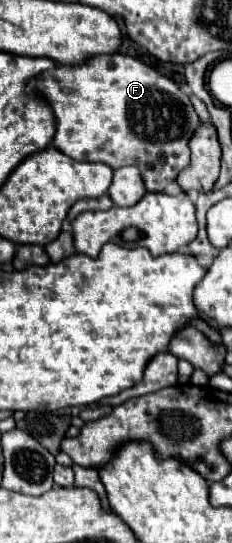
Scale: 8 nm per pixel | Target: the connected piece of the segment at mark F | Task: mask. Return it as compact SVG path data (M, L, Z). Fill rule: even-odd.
M92 55L73 67L57 64L34 77L30 85L34 91L44 95L44 99L48 99L46 103L52 107L56 119L54 147L74 161L100 161L112 169L134 165L140 169L148 191L164 191L164 187L190 163L188 139L200 125L200 119L188 95L184 95L172 79L130 55Z

